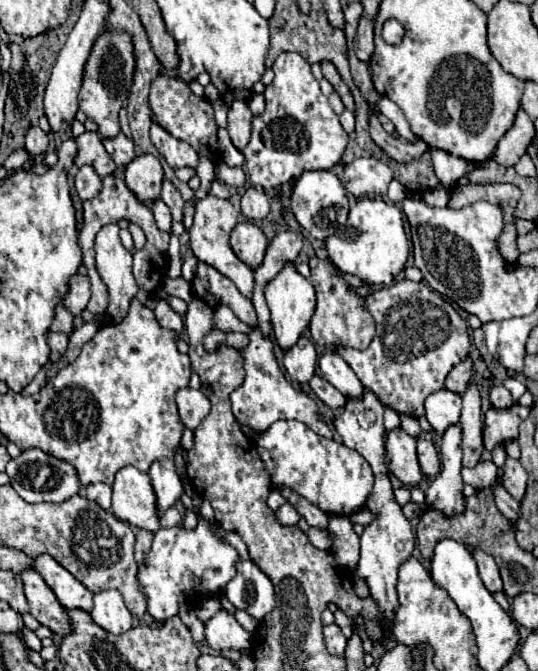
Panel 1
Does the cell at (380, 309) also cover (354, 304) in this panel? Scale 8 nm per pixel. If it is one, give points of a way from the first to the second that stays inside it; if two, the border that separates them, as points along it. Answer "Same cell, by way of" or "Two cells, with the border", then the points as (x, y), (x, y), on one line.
Two cells, with the border (336, 349), (339, 347), (350, 347), (363, 350), (371, 344), (373, 337), (376, 335), (376, 323), (367, 309), (365, 298)

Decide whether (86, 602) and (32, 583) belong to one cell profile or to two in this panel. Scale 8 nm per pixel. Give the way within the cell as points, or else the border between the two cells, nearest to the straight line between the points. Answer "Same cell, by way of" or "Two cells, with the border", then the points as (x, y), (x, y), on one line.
Two cells, with the border (33, 567), (45, 580), (51, 591), (55, 593), (57, 601), (67, 610)

